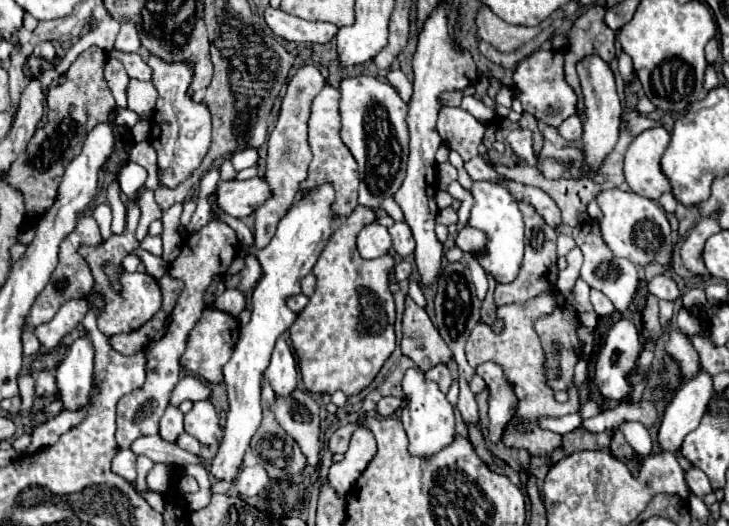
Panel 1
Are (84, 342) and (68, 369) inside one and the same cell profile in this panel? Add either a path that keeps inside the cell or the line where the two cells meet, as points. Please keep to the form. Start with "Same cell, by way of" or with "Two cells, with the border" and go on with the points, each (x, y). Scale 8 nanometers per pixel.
Same cell, by way of (75, 349)

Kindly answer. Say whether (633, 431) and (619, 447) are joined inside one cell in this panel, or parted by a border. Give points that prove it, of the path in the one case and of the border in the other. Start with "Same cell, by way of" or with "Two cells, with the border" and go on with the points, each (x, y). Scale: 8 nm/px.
Two cells, with the border (618, 429), (623, 433), (625, 440), (627, 440), (627, 442), (631, 445), (631, 448), (635, 450), (637, 456)

